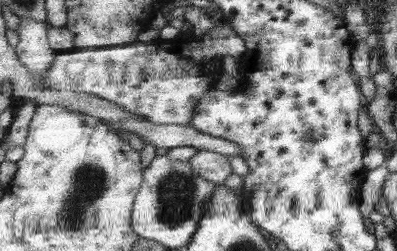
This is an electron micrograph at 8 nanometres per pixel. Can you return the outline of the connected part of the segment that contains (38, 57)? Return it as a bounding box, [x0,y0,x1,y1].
[16,18,58,74]

